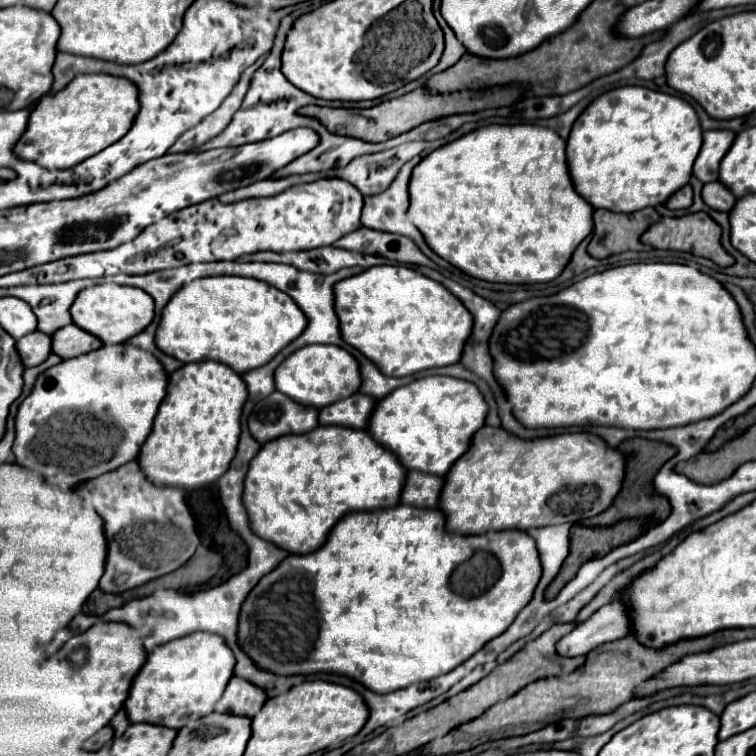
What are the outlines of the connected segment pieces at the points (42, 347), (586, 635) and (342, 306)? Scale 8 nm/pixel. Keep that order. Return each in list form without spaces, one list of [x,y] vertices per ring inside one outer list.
[[[35,330],[17,340],[17,350],[27,368],[37,366],[37,364],[45,362],[47,356],[51,354],[51,336]]]
[[[611,602],[599,612],[595,612],[589,620],[579,624],[571,634],[563,636],[557,642],[557,654],[559,656],[585,656],[593,648],[619,640],[631,632],[631,622],[627,618],[627,608],[623,608],[619,602]]]
[[[373,266],[365,272],[335,284],[335,310],[341,322],[343,340],[363,352],[387,376],[411,376],[427,368],[459,362],[463,346],[471,336],[471,312],[443,284],[407,266]]]

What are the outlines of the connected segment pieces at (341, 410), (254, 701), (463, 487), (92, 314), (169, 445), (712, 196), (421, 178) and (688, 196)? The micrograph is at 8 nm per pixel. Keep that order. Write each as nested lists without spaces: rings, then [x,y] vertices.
[[[357,392],[349,398],[343,398],[335,404],[329,404],[319,410],[319,424],[337,424],[347,428],[367,428],[367,418],[371,418],[371,406],[375,406],[375,398],[363,392]]]
[[[231,678],[223,696],[215,704],[215,712],[227,714],[243,714],[253,718],[261,706],[265,704],[267,694],[259,690],[259,686],[251,686],[251,682],[241,682],[241,678]]]
[[[483,426],[465,456],[445,476],[441,510],[447,516],[447,530],[455,534],[483,534],[489,530],[527,530],[549,524],[581,522],[607,510],[619,494],[625,478],[625,456],[591,432],[559,434],[523,440],[505,428]]]
[[[95,284],[77,294],[71,306],[71,316],[79,328],[97,336],[103,344],[119,344],[143,332],[153,322],[155,304],[153,298],[139,288],[119,284]]]
[[[195,362],[175,370],[169,376],[167,396],[159,406],[153,430],[137,458],[147,478],[187,490],[217,482],[235,456],[247,394],[243,378],[225,364]]]
[[[709,182],[703,186],[703,202],[713,210],[729,212],[735,206],[737,198],[723,182]]]
[[[491,124],[485,128],[477,128],[463,138],[437,148],[435,152],[425,156],[415,166],[415,170],[411,174],[411,182],[409,182],[409,196],[411,196],[409,218],[421,230],[421,234],[425,236],[425,242],[431,246],[431,250],[435,254],[439,254],[443,260],[447,260],[449,264],[463,270],[465,274],[479,278],[479,280],[489,280],[489,282],[509,282],[509,284],[551,282],[563,272],[563,268],[569,264],[575,248],[593,230],[593,206],[587,200],[583,200],[573,188],[573,182],[571,182],[571,176],[567,170],[567,162],[565,162],[565,142],[559,138],[559,134],[555,130],[543,128],[543,126],[531,126],[531,124],[497,126],[497,124]]]
[[[683,186],[681,190],[677,190],[669,200],[667,200],[667,208],[669,210],[681,210],[681,208],[689,208],[693,204],[693,190],[691,186]]]

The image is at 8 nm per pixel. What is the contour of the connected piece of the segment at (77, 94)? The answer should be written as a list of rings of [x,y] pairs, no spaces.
[[[79,74],[61,92],[45,96],[37,102],[35,110],[31,112],[27,130],[15,146],[15,152],[23,160],[37,162],[51,170],[73,168],[85,158],[95,156],[97,152],[121,140],[127,134],[127,130],[133,126],[137,112],[139,112],[139,90],[135,84],[131,84],[131,80],[125,80],[121,76],[111,76],[111,74]]]

